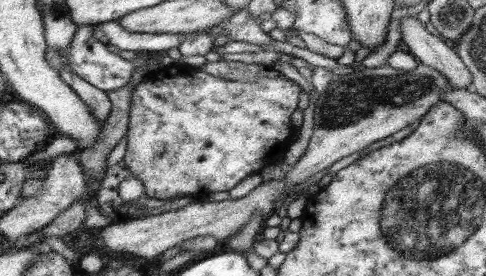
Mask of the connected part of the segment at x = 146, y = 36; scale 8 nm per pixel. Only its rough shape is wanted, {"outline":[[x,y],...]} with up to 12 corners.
{"outline":[[118,21],[92,25],[92,37],[126,51],[158,53],[190,35],[130,33]]}

